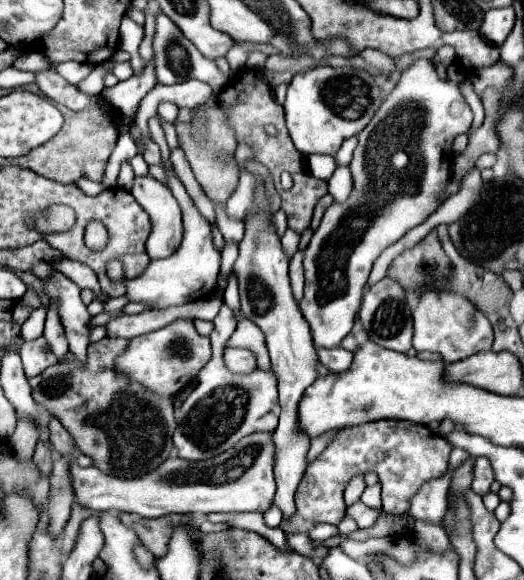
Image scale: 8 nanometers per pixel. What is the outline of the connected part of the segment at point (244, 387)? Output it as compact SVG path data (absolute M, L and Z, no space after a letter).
M223 304L213 324L215 324L215 330L211 332L213 358L199 372L197 388L181 404L177 416L177 428L173 434L173 442L179 450L179 458L191 462L209 460L211 456L217 456L233 448L241 438L253 432L275 430L279 420L275 374L257 368L247 376L239 376L229 372L223 364L225 343L235 331L235 324L237 324L235 312L227 304Z

